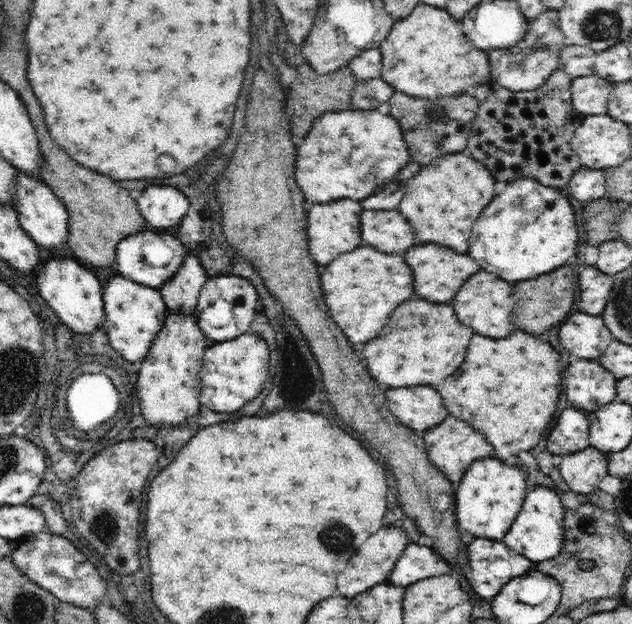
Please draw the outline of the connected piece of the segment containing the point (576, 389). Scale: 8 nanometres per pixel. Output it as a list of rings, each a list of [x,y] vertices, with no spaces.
[[[578,360],[566,372],[566,396],[574,408],[598,410],[616,399],[616,378],[599,360]]]

